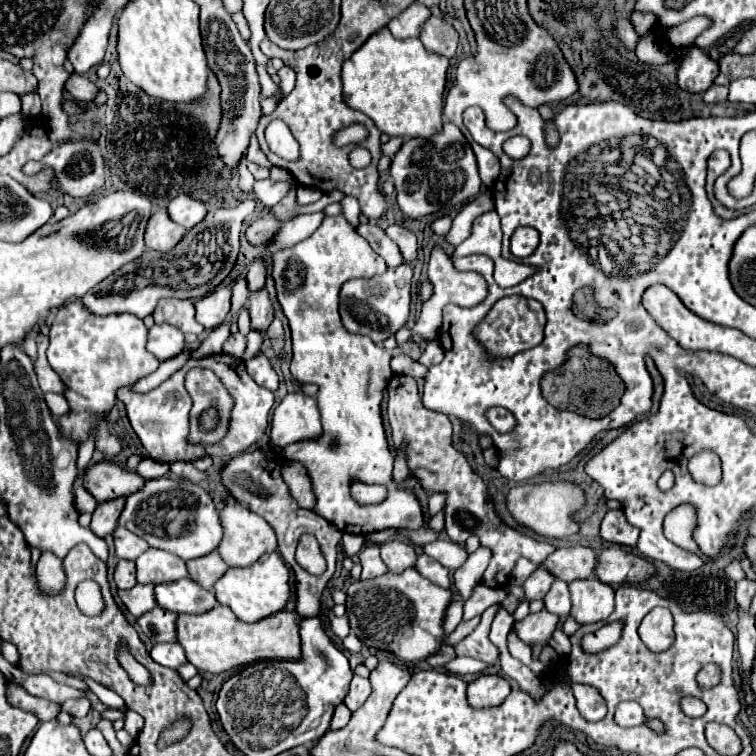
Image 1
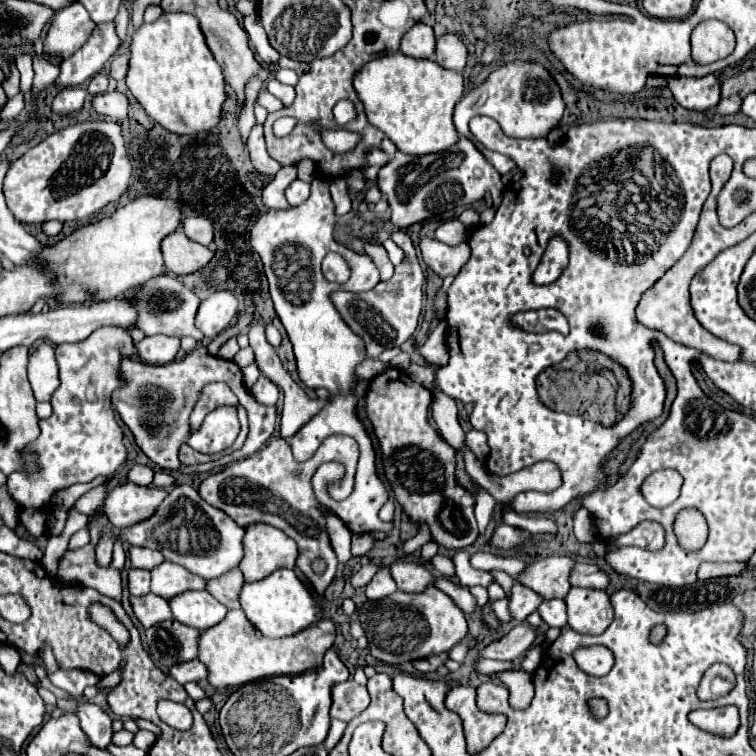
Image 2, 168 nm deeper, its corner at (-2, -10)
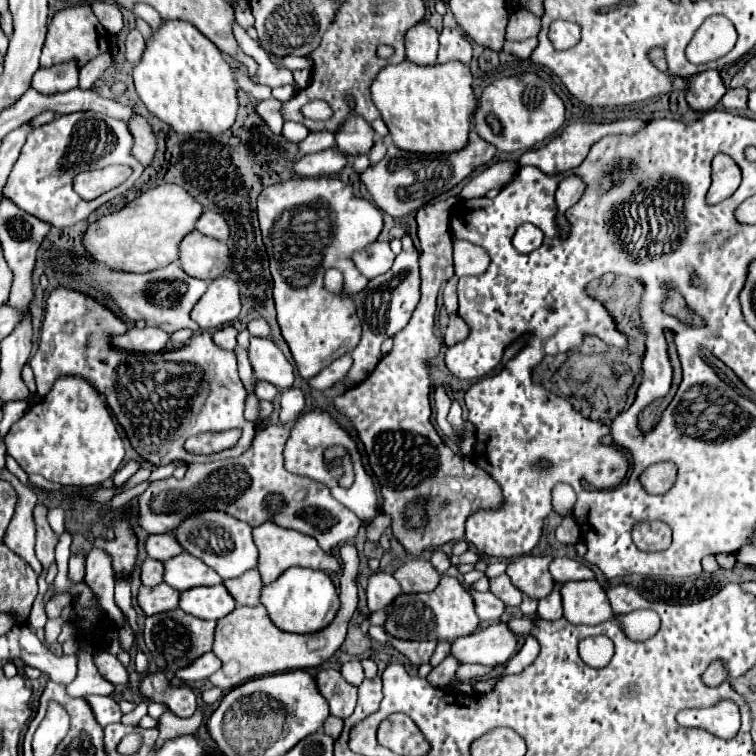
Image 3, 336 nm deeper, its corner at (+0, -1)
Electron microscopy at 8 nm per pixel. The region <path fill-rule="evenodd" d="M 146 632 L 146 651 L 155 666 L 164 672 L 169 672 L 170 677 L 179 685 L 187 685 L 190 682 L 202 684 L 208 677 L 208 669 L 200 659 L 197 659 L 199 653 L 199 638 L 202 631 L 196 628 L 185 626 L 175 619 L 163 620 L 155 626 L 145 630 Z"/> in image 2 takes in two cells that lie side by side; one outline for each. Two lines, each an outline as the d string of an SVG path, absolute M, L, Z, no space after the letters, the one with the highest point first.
M175 619L163 620L145 631L146 651L162 671L197 659L202 631Z
M200 659L172 666L168 672L179 685L187 685L190 682L202 684L206 682L209 673Z

